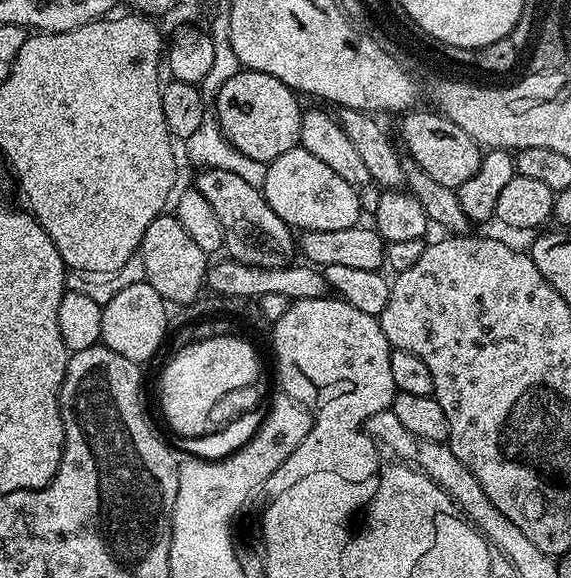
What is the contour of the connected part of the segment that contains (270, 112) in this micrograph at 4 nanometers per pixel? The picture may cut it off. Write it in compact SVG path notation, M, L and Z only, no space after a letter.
M245 68L223 83L214 102L212 98L212 114L218 119L224 136L236 149L244 152L244 156L268 164L299 145L304 106L298 103L299 95L290 90L288 84L276 76Z

